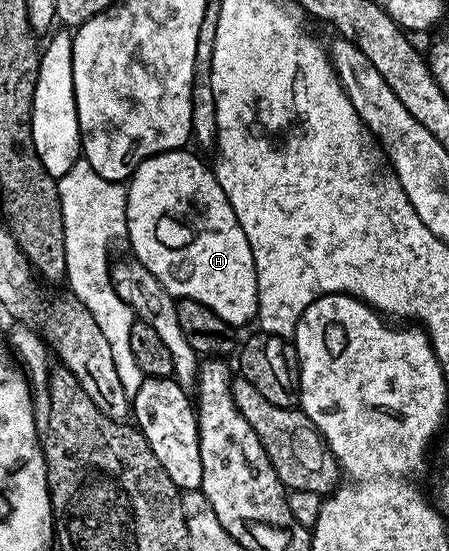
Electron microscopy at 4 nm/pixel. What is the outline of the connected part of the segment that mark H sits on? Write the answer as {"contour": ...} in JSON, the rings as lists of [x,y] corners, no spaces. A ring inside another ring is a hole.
{"contour":[[[188,151],[160,152],[146,158],[127,181],[126,241],[132,247],[131,255],[162,282],[173,298],[202,302],[202,306],[210,306],[218,318],[233,326],[253,323],[258,310],[258,278],[250,242],[246,242],[246,234],[242,234],[222,186],[218,186],[215,171]]]}

